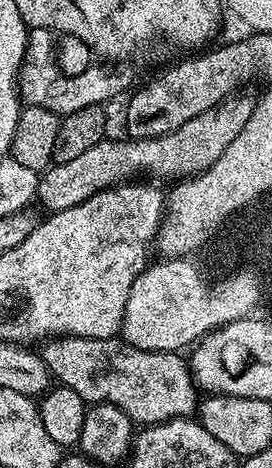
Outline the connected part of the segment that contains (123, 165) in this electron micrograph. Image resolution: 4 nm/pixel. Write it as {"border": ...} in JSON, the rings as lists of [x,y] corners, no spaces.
{"border":[[[238,91],[233,96],[226,97],[221,103],[213,106],[211,110],[196,115],[194,119],[189,119],[188,123],[184,123],[182,127],[176,128],[170,134],[149,137],[148,140],[136,140],[127,137],[120,137],[120,139],[114,140],[112,137],[105,137],[100,143],[96,143],[95,146],[88,147],[88,150],[77,158],[70,159],[66,163],[55,162],[51,164],[39,176],[37,202],[41,203],[47,212],[58,212],[67,210],[68,207],[78,206],[100,190],[109,189],[113,185],[133,180],[137,178],[134,177],[136,175],[185,179],[195,177],[198,173],[203,173],[205,169],[212,167],[212,163],[216,163],[216,159],[220,159],[220,155],[224,155],[228,143],[232,143],[232,139],[236,139],[236,135],[240,135],[240,131],[244,131],[244,123],[248,123],[248,119],[252,119],[252,111],[256,101],[253,96],[250,98],[244,92],[246,91]]]}

